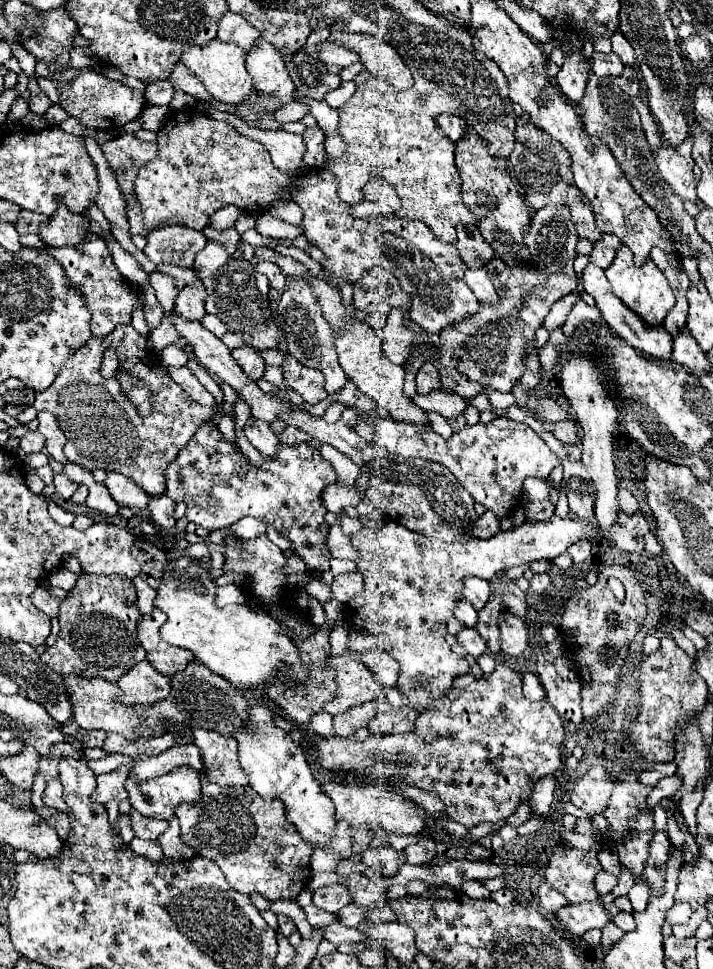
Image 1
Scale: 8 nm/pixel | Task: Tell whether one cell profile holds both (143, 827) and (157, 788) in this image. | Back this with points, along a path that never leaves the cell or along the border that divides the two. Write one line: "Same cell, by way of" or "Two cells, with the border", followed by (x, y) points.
Two cells, with the border (132, 809), (138, 810), (141, 814), (143, 814), (143, 816), (168, 821)

